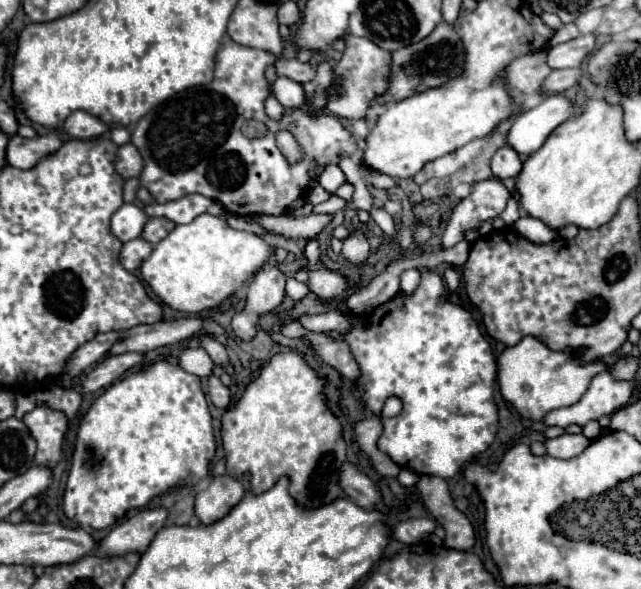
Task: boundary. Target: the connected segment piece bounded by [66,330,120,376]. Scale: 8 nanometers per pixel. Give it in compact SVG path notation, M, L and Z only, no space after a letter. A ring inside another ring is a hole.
M112 330L112 332L104 332L104 334L96 334L88 344L84 344L82 348L78 348L72 356L72 360L68 360L66 364L66 372L78 376L82 370L90 370L96 362L100 362L102 358L108 356L110 348L114 342L120 340L120 332Z

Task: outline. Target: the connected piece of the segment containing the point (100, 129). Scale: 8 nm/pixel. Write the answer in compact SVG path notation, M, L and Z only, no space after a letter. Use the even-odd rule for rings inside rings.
M78 110L74 112L66 122L64 122L64 134L68 138L80 138L80 140L88 140L88 138L98 138L104 132L108 132L108 124L104 124L100 118Z

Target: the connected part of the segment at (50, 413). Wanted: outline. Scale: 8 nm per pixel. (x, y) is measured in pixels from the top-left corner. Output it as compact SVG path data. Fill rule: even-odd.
M40 404L28 414L24 414L22 420L38 442L34 462L40 466L54 468L62 456L62 442L64 442L64 430L68 428L68 418L64 416L64 412Z

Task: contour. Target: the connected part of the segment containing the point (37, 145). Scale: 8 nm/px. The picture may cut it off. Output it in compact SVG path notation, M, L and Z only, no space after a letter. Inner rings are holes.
M42 134L36 138L20 138L20 136L12 136L8 142L8 164L20 170L30 170L34 168L42 158L54 154L60 146L64 144L64 140L56 134Z

